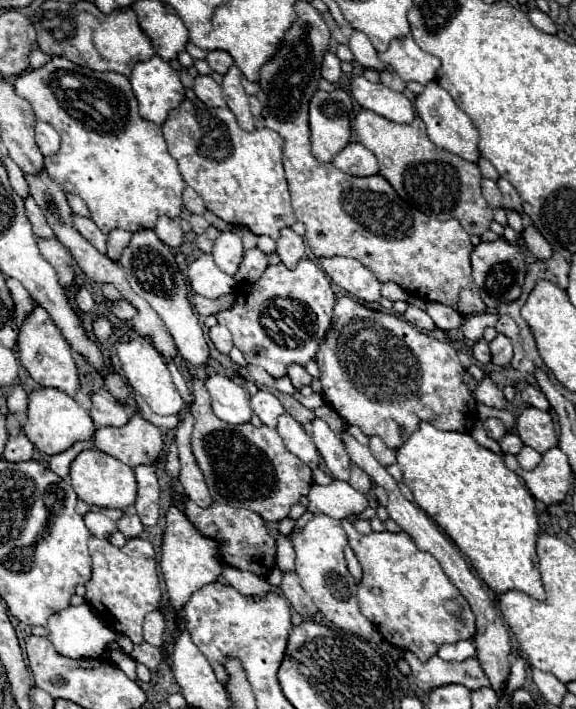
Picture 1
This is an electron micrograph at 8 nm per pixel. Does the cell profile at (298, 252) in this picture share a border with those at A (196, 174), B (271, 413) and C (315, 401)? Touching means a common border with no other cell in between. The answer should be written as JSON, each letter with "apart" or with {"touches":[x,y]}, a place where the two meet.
{"A":{"touches":[280,230]},"B":"apart","C":"apart"}

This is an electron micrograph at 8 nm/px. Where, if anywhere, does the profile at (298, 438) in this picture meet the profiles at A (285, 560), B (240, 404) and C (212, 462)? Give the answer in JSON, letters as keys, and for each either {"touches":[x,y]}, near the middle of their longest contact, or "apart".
{"A":"apart","B":"apart","C":{"touches":[291,451]}}

